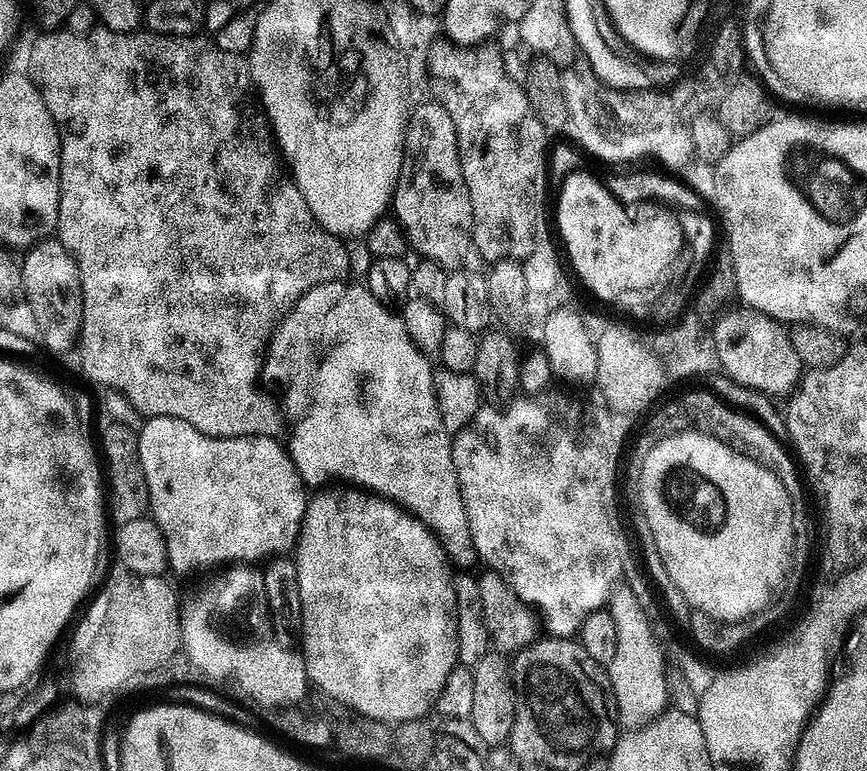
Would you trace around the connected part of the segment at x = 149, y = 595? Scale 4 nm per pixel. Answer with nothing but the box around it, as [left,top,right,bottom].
[68,574,182,702]

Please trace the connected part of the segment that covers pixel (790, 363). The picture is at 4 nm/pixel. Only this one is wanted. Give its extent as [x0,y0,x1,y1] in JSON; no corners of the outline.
[716,310,802,398]

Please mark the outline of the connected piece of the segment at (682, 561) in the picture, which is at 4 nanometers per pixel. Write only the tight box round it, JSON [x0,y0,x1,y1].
[642,431,792,616]

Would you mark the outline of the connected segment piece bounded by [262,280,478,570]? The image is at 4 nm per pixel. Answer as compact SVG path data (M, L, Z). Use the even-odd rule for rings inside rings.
M344 280L332 282L330 298L334 304L330 304L330 324L302 324L302 306L298 306L298 310L291 308L283 320L276 325L276 331L273 332L272 339L268 342L262 365L262 376L265 381L268 379L273 384L271 387L275 389L282 401L282 412L290 425L290 432L292 428L292 441L287 441L286 444L288 453L292 455L294 466L303 478L305 485L320 484L316 486L324 486L329 483L328 476L337 476L340 479L337 481L347 482L349 485L396 501L413 516L417 516L423 521L428 529L436 535L438 542L444 547L444 553L448 555L449 561L457 569L460 567L460 570L472 570L472 567L478 564L478 557L474 550L474 538L470 538L470 522L466 522L466 506L462 502L462 494L452 461L453 437L446 430L446 426L442 426L442 418L438 414L432 382L434 364L428 361L431 359L421 352L418 346L414 346L410 334L406 334L403 319L393 309L382 306L382 302L378 302L378 298L374 298L374 294L370 294L363 283L348 283Z

